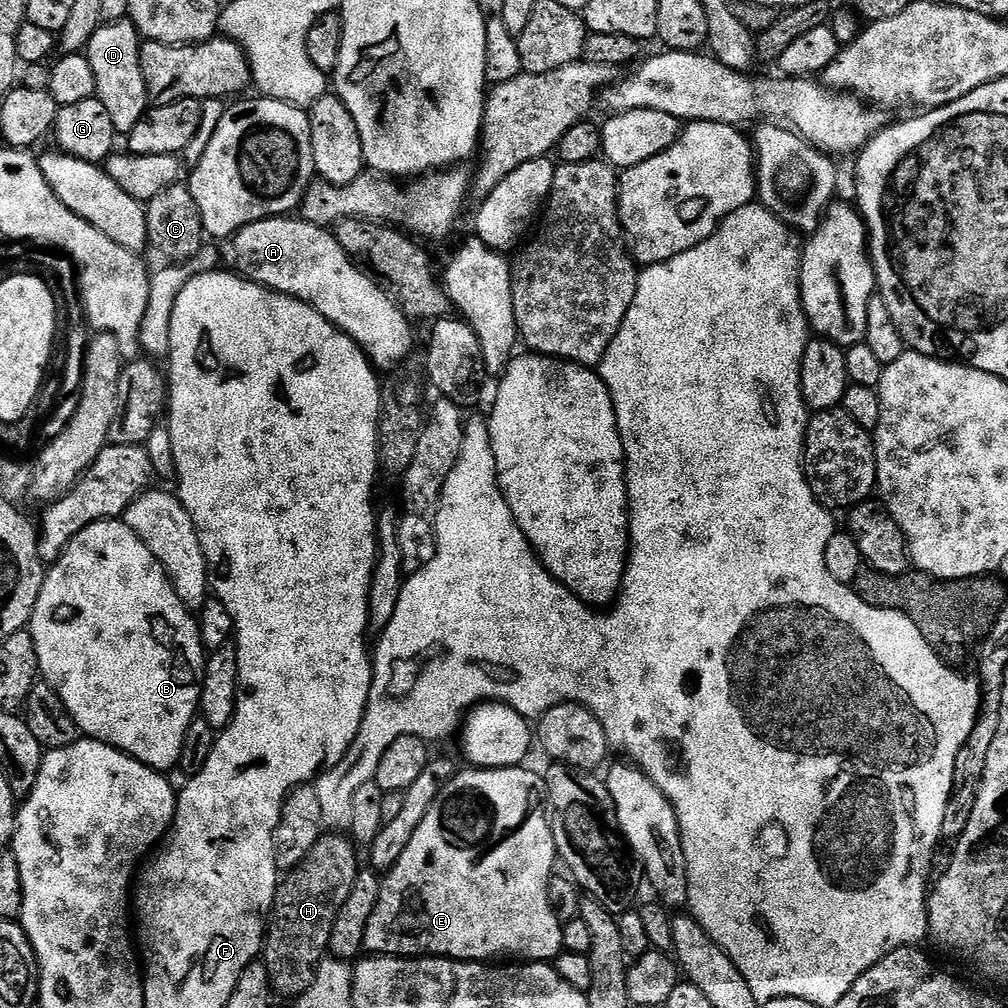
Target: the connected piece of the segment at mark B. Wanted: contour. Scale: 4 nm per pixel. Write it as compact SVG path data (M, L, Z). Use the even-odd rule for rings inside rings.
M123 519L96 520L90 526L86 526L82 534L73 538L60 559L47 569L44 585L38 594L38 602L34 606L30 631L34 638L43 683L50 685L58 694L58 698L62 698L66 710L70 710L74 718L77 729L87 739L97 740L117 748L119 752L124 752L130 758L150 766L155 772L167 774L170 769L179 765L186 730L198 716L206 649L200 637L200 626L193 609L187 608L178 598L178 594L174 594L174 586L168 581L168 575L162 570L158 558L150 554L146 542L142 542L138 534L134 534L134 530L130 530L130 526L124 524Z

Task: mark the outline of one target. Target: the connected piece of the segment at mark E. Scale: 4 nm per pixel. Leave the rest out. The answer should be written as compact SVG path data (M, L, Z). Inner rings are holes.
M472 766L472 767L469 767L469 768L468 768L468 769L467 769L467 770L468 770L468 771L469 771L469 772L464 772L464 770L460 770L460 771L457 771L457 773L456 773L456 775L455 775L455 776L453 776L453 777L452 777L452 779L451 779L451 780L449 780L449 781L447 781L447 783L445 783L445 784L444 784L444 785L443 785L443 787L441 787L441 789L440 789L440 793L439 793L439 794L438 794L438 798L437 798L437 799L436 799L436 801L435 801L435 802L434 802L434 806L430 806L430 810L428 810L428 811L427 811L427 812L426 812L426 818L422 818L422 822L418 822L418 830L414 830L414 838L410 838L410 843L409 843L409 844L408 844L408 845L407 845L407 846L406 846L406 850L405 850L405 852L404 852L404 853L403 853L403 854L402 854L402 858L398 858L398 862L397 862L397 863L396 863L396 864L395 864L395 866L394 866L394 867L392 867L392 868L391 868L391 870L389 870L389 871L388 871L388 873L387 873L387 874L386 874L386 875L385 875L385 876L384 876L384 877L383 877L383 880L382 880L382 883L381 883L381 885L380 885L380 897L379 897L379 898L378 898L378 902L377 902L377 903L376 903L376 905L375 905L375 906L374 906L374 914L370 914L370 926L366 926L366 938L365 938L365 939L364 939L364 947L365 947L365 949L367 949L367 951L368 951L368 952L369 952L369 953L372 953L372 954L375 954L375 955L378 955L378 956L398 956L398 957L401 957L401 958L447 958L447 959L450 959L450 960L470 960L470 961L473 961L473 962L492 962L492 961L495 961L495 959L494 959L494 958L495 958L495 956L512 956L512 957L508 957L508 958L515 958L515 959L516 959L516 960L517 960L517 961L520 961L520 962L552 962L552 961L555 961L555 959L556 959L556 957L557 957L557 956L559 956L559 955L560 955L560 953L561 953L561 951L562 951L562 949L563 949L563 947L564 947L564 929L563 929L563 927L562 927L562 925L561 925L561 922L560 922L560 919L559 919L559 918L557 918L557 917L556 917L556 915L555 915L555 914L554 914L554 910L553 910L553 909L552 909L552 907L551 907L551 906L550 906L550 902L549 902L549 901L548 901L548 883L550 883L550 881L551 881L551 880L552 880L552 878L553 878L553 875L554 875L554 869L552 869L552 867L554 867L554 866L555 866L555 864L558 864L558 857L557 857L557 855L556 855L556 843L555 843L555 842L554 842L554 834L553 834L553 833L552 833L552 821L551 821L551 819L550 819L550 809L549 809L549 807L548 807L548 805L547 805L547 803L546 803L546 789L545 789L545 786L544 786L544 777L543 777L543 775L541 775L541 773L540 773L540 772L539 772L539 771L538 771L538 772L537 772L537 773L536 773L536 772L531 772L531 770L530 770L530 769L528 769L528 766L517 766L517 767L514 767L514 768L478 768L478 767L475 767L475 766Z

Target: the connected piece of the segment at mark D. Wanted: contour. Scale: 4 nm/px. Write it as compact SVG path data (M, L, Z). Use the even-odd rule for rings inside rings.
M126 19L113 24L101 24L94 38L90 38L86 49L90 67L94 70L95 99L100 100L102 106L106 106L106 111L110 114L110 122L114 122L114 130L117 134L126 134L134 130L134 126L142 122L150 107L146 78L142 78L141 43L140 31L131 20Z

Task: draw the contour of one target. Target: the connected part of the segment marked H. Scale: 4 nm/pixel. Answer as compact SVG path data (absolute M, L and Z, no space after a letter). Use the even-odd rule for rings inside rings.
M324 834L307 858L279 881L268 921L262 961L269 971L271 991L278 997L298 998L316 977L316 968L329 955L330 934L350 890L354 890L362 864L356 861L357 845L344 834Z

